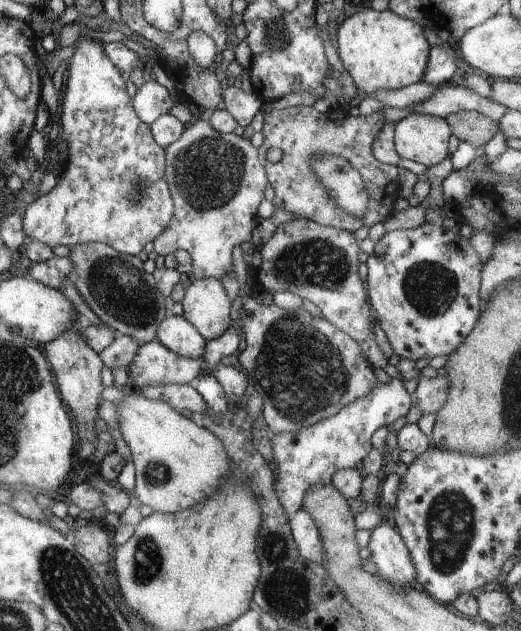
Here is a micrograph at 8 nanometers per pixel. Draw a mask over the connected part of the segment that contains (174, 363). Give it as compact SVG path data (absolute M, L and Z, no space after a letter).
M159 340L140 344L127 371L133 389L139 391L145 385L185 385L203 371L203 360L185 359L173 353Z

